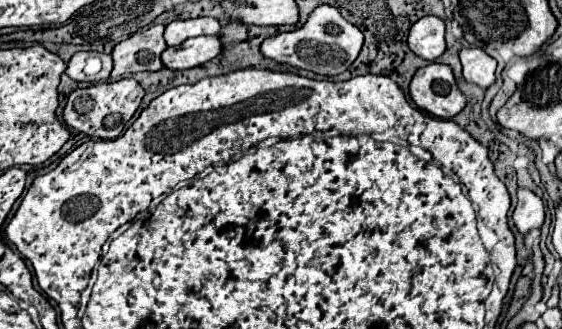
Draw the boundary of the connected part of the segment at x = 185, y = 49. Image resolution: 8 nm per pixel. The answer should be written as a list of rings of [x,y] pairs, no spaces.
[[[197,36],[185,40],[181,46],[171,46],[163,52],[165,68],[171,70],[187,70],[201,66],[221,54],[219,36]]]

